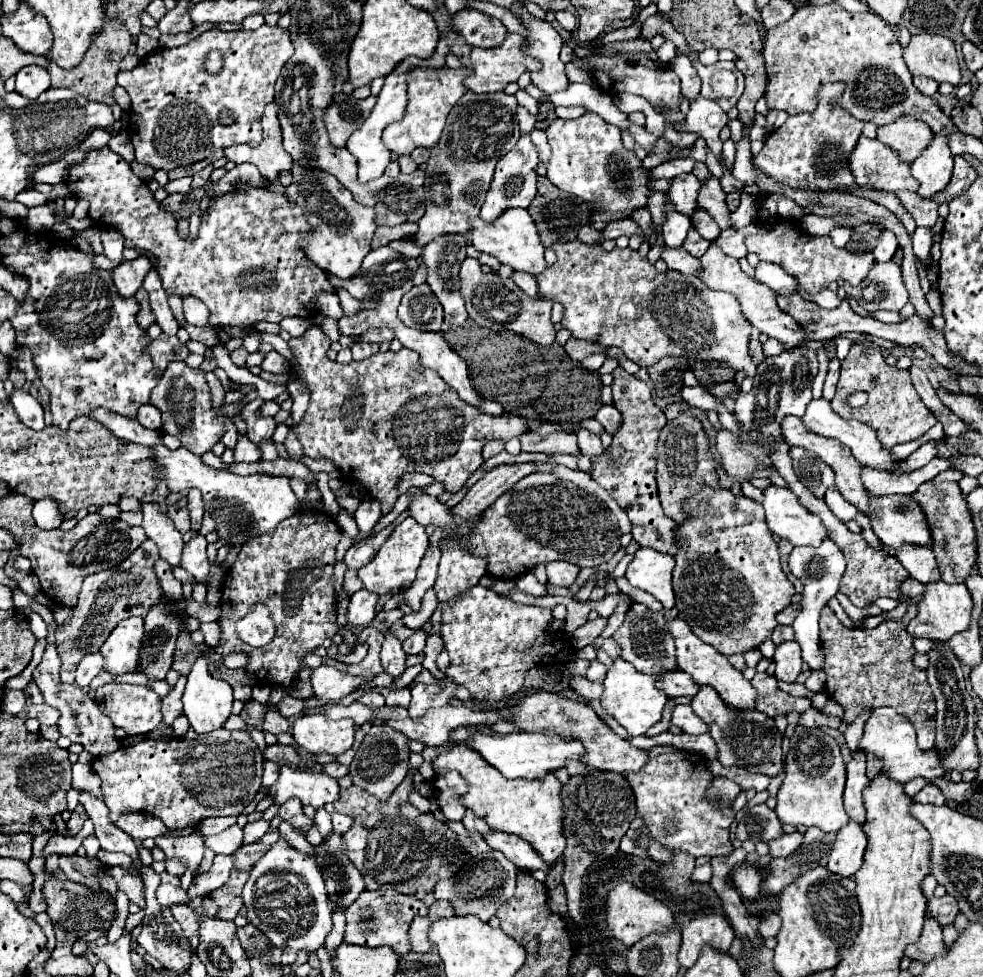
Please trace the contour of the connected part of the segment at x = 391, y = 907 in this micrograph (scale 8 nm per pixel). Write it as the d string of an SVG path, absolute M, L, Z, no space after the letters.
M395 889L387 891L363 891L359 899L345 911L347 929L345 929L345 941L349 945L363 945L363 947L383 947L389 945L397 955L405 955L411 951L409 945L409 925L415 915L427 915L429 909L423 901L411 895L397 893Z

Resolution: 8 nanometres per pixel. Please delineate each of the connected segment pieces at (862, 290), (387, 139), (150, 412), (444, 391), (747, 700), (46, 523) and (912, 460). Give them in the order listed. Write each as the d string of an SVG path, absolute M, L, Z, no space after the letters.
M893 261L875 263L875 267L871 267L867 273L867 279L863 279L859 287L851 287L849 295L857 299L865 311L901 311L909 301L909 293L901 277L901 267Z
M415 67L411 69L407 77L409 85L409 103L407 103L407 115L399 123L391 123L383 131L383 143L385 147L395 155L407 155L417 147L431 149L439 143L441 131L447 123L447 115L455 107L455 103L467 93L467 87L463 85L463 79L467 77L467 69L425 69Z
M147 403L143 407L139 407L139 413L137 413L137 421L145 427L145 429L161 429L161 411Z
M309 327L305 335L291 339L289 345L291 345L293 355L295 355L295 367L299 369L297 375L303 377L303 379L307 381L309 389L311 389L309 409L307 409L307 413L305 413L301 425L295 427L295 431L297 431L297 435L299 435L299 441L301 441L301 445L303 445L303 449L305 449L305 455L307 455L307 457L313 457L313 459L319 459L319 457L331 459L331 461L335 463L335 467L343 473L343 477L345 477L347 481L357 481L357 483L361 483L361 485L367 489L367 493L369 493L373 499L377 499L377 501L381 503L383 515L391 513L393 505L397 503L397 499L399 499L397 485L399 485L399 481L401 481L401 477L403 477L405 473L425 473L425 475L431 475L437 483L443 485L443 491L445 491L445 493L457 493L457 491L467 483L467 479L483 465L481 449L483 449L485 443L495 441L495 439L499 439L499 441L509 441L509 439L519 437L519 435L523 435L523 433L527 433L527 431L535 431L535 433L539 433L539 435L547 435L547 433L553 433L553 431L559 431L559 429L561 429L559 425L539 423L537 419L523 419L523 417L519 417L519 415L501 415L501 417L493 417L493 415L481 413L477 407L471 407L471 405L467 405L463 399L459 399L459 395L457 395L451 387L447 387L447 383L443 383L443 379L439 377L437 371L431 371L431 369L427 369L427 367L421 367L421 365L419 365L419 357L417 357L411 349L401 349L401 351L397 351L395 355L393 355L391 351L387 351L387 353L375 353L373 357L369 357L369 359L365 359L365 361L353 361L353 363L349 363L349 365L341 365L341 363L331 361L331 359L327 357L327 347L331 345L331 341L329 341L329 337L327 337L319 327Z
M683 619L667 621L667 627L669 627L669 631L675 639L675 645L677 645L677 663L679 663L681 671L687 671L697 685L711 685L719 693L723 703L727 703L729 707L741 709L741 711L743 709L755 709L755 697L757 697L755 687L751 685L751 681L747 681L743 677L743 673L739 669L735 669L727 661L725 655L715 651L711 645L703 643L697 635L693 635L693 631L689 629L689 625Z
M39 499L33 505L33 519L39 529L57 529L63 523L63 513L55 499Z
M935 441L925 443L925 445L919 447L913 455L907 457L907 461L903 463L903 465L905 465L905 473L911 473L911 471L915 471L915 469L925 467L925 465L935 457L935 445L933 445L933 443L935 443Z

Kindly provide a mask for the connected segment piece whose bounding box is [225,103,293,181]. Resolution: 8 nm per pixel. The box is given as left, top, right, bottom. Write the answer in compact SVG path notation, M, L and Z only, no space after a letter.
M269 103L265 107L261 123L263 123L263 143L259 147L253 149L249 145L233 145L225 149L225 157L235 163L253 163L259 167L265 179L277 181L283 171L289 171L293 167L293 159L283 149L275 103Z

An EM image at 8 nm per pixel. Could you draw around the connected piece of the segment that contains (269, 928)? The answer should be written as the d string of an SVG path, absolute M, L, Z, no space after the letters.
M283 837L253 867L243 887L243 899L249 923L263 931L275 947L283 947L287 953L297 955L305 951L313 955L331 931L331 903L317 867L317 855L303 855L291 849Z

